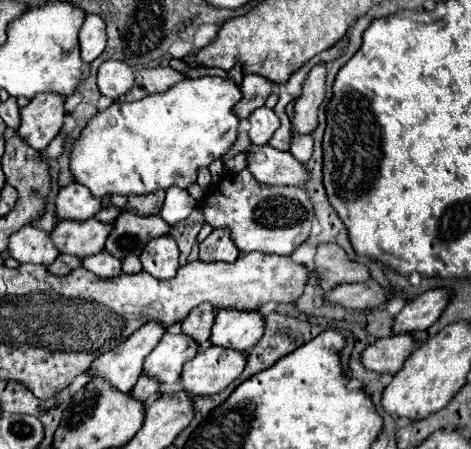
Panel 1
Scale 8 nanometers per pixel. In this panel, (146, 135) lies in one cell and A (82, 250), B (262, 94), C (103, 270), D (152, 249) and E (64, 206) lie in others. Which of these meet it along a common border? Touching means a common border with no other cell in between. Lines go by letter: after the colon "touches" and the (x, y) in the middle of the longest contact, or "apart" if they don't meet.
A: apart
B: touches (238, 104)
C: apart
D: apart
E: touches (88, 189)

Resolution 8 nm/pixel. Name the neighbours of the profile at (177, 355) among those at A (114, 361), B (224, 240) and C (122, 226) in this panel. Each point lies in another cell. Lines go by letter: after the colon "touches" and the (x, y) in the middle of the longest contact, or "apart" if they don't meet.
A: touches (151, 351)
B: apart
C: apart

